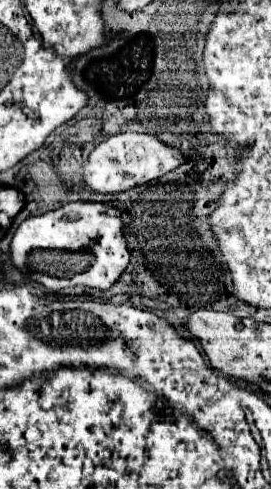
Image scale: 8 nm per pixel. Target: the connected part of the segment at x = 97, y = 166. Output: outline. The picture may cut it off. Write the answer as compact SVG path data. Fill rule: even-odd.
M123 132L109 136L107 140L103 140L93 148L87 162L83 164L83 186L97 194L119 194L131 190L133 186L161 178L183 162L185 158L181 156L179 150L165 146L155 136L139 132Z

